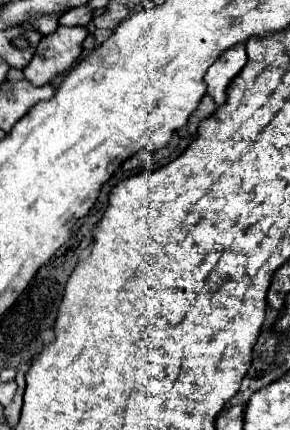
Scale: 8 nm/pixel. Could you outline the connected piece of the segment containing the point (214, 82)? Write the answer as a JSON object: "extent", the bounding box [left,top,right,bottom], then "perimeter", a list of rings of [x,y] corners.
{"extent":[204,45,246,105],"perimeter":[[[240,45],[224,51],[224,55],[220,55],[220,59],[216,59],[216,63],[206,71],[204,79],[208,85],[208,95],[212,99],[216,97],[216,105],[222,105],[222,101],[218,103],[218,99],[226,97],[226,87],[244,65],[246,65],[246,51],[244,45]]]}

